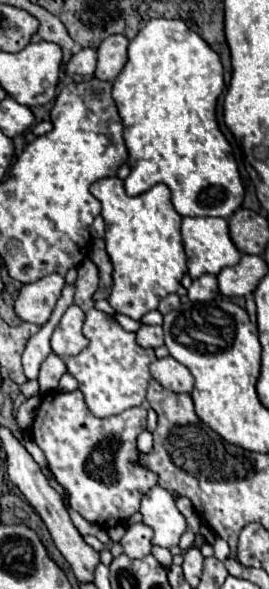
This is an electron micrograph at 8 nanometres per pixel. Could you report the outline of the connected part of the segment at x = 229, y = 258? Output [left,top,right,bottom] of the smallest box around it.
[182,217,242,279]

